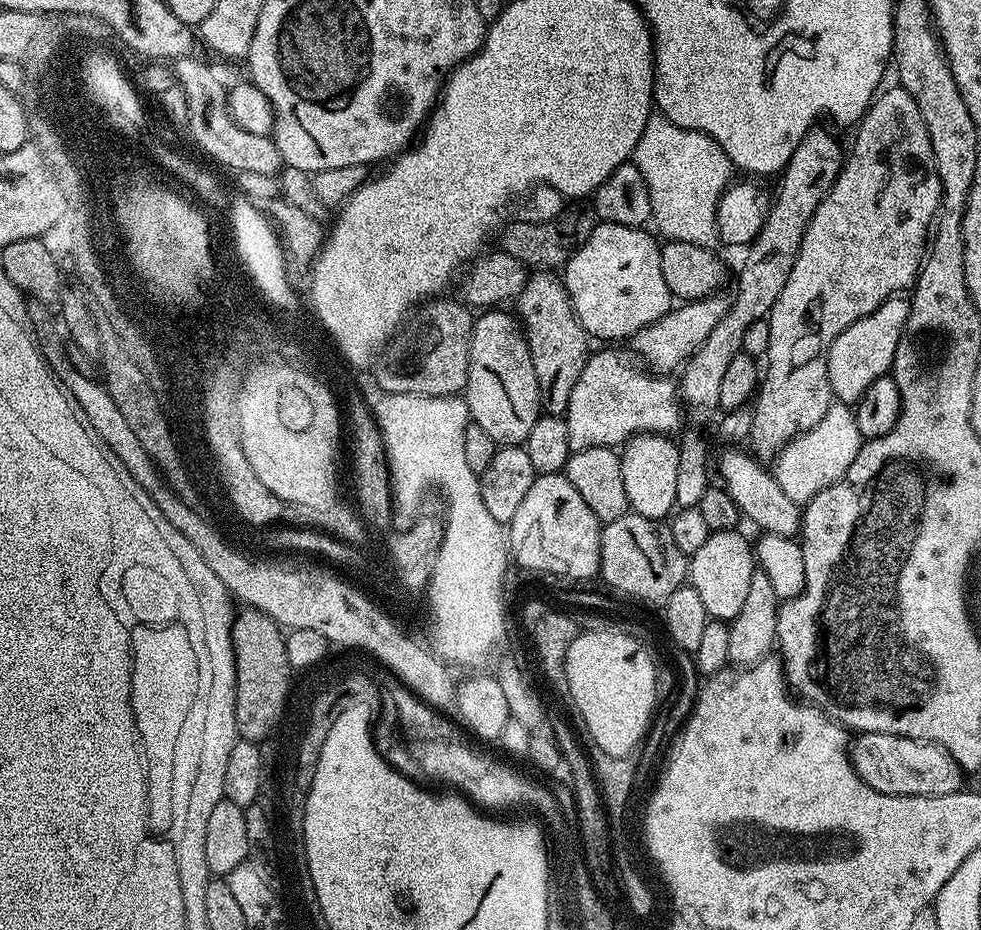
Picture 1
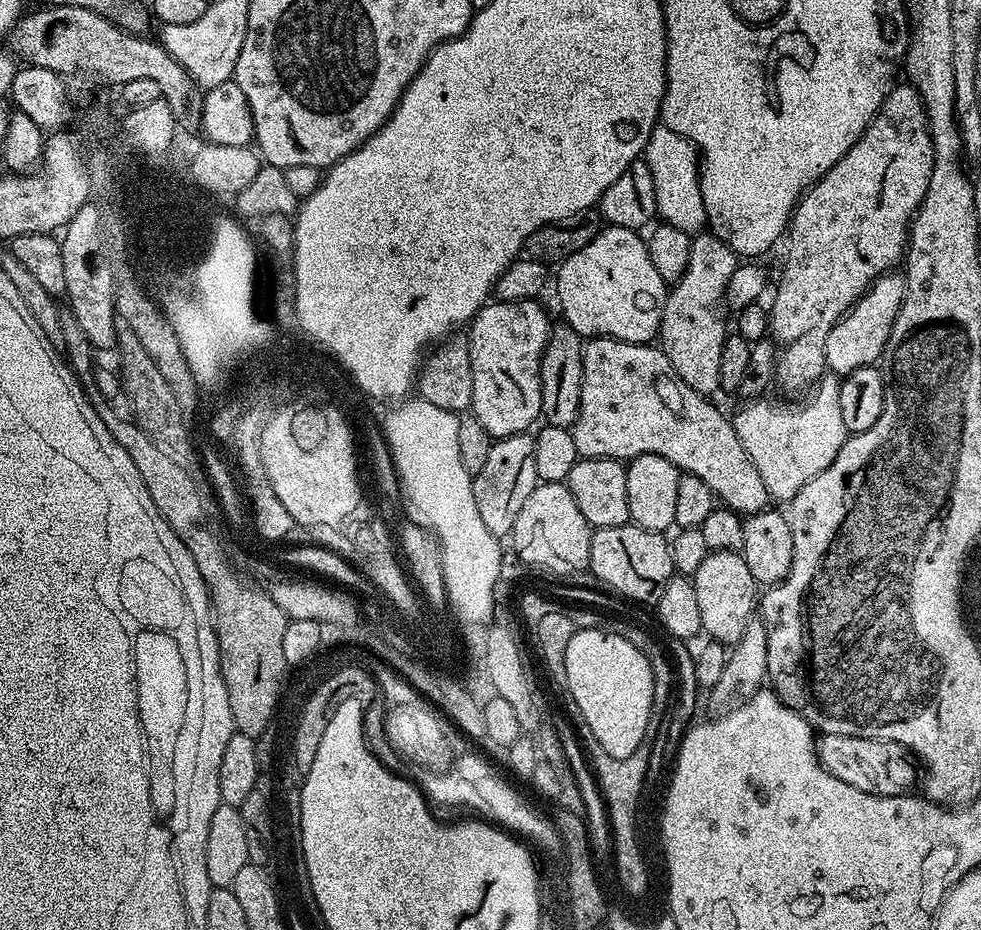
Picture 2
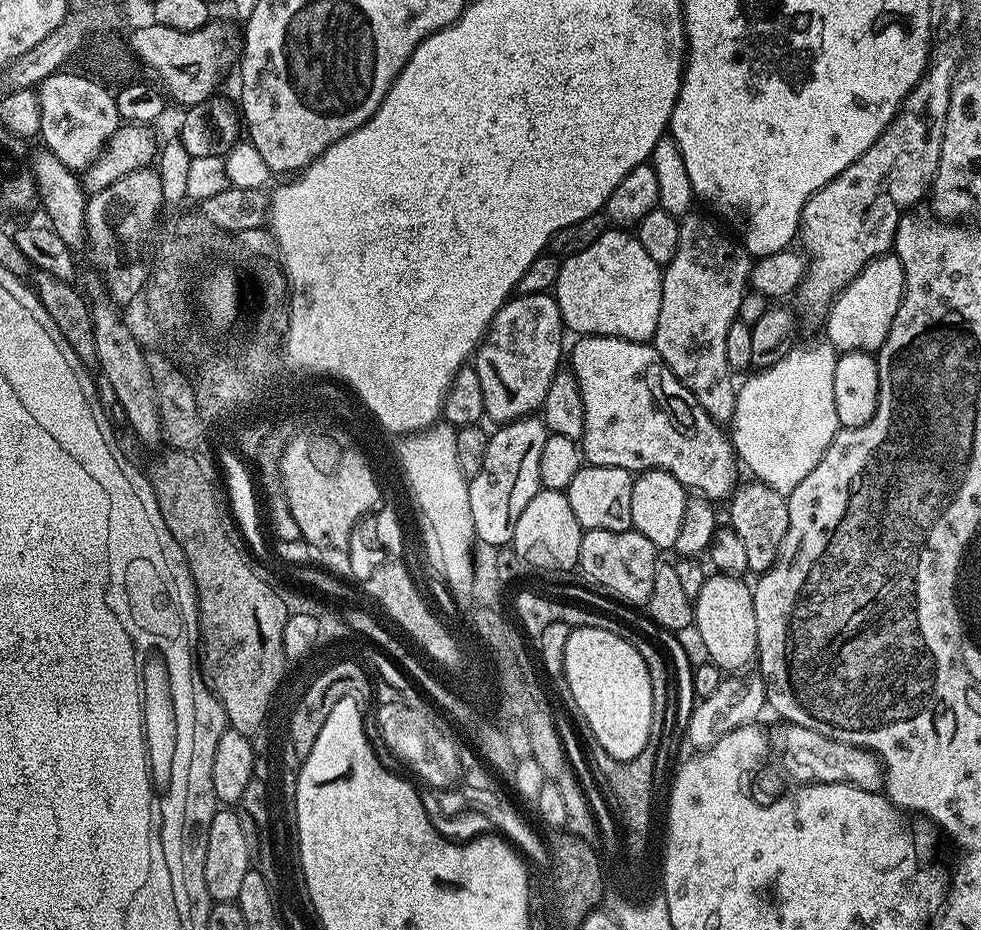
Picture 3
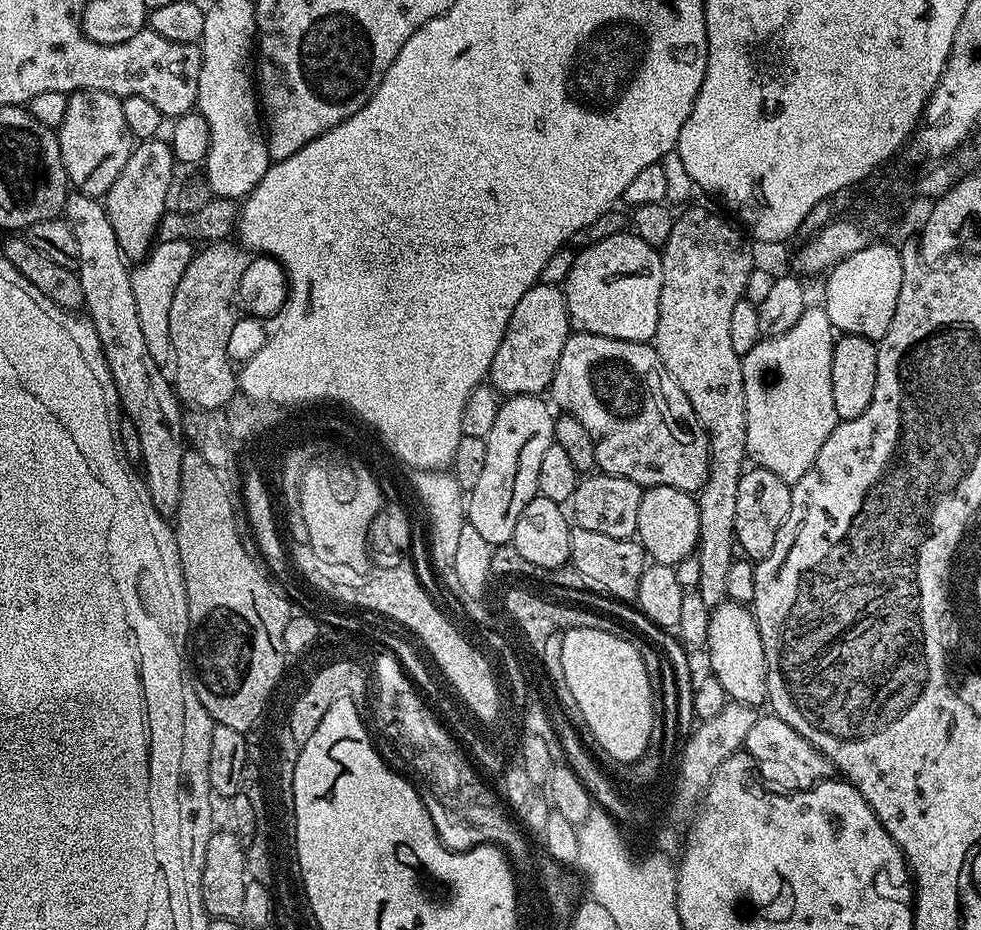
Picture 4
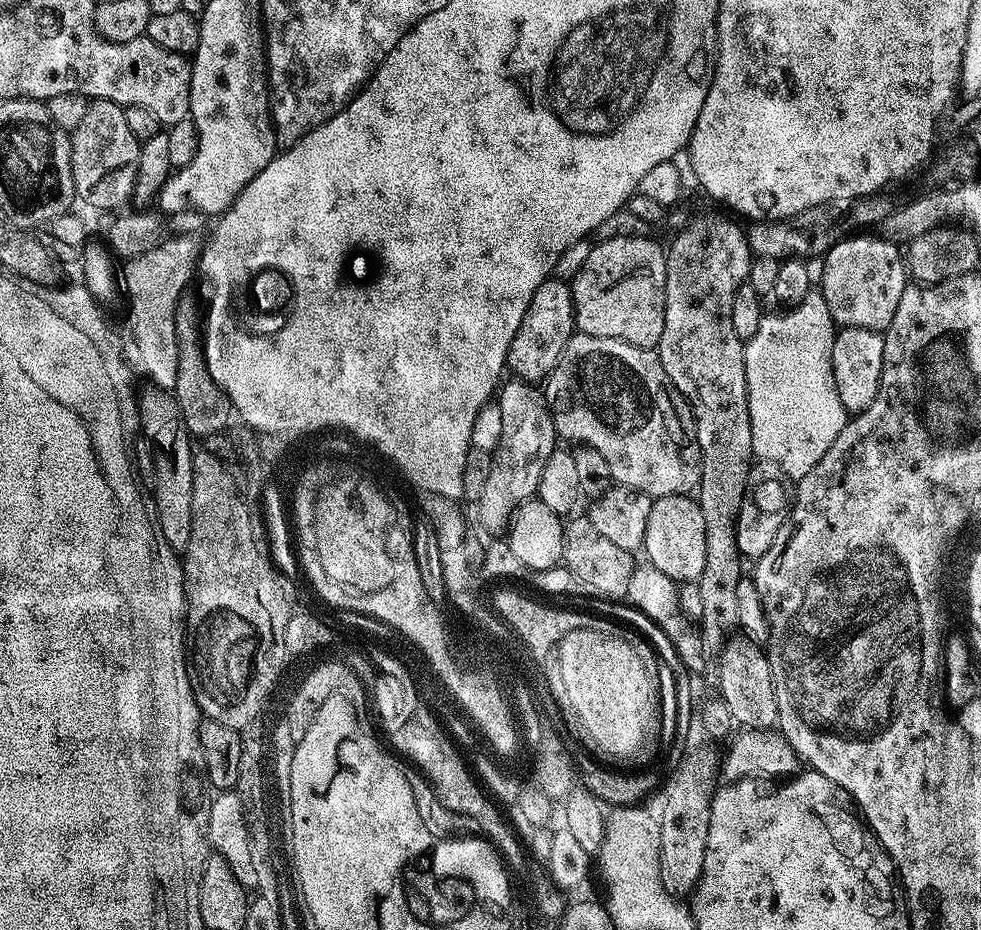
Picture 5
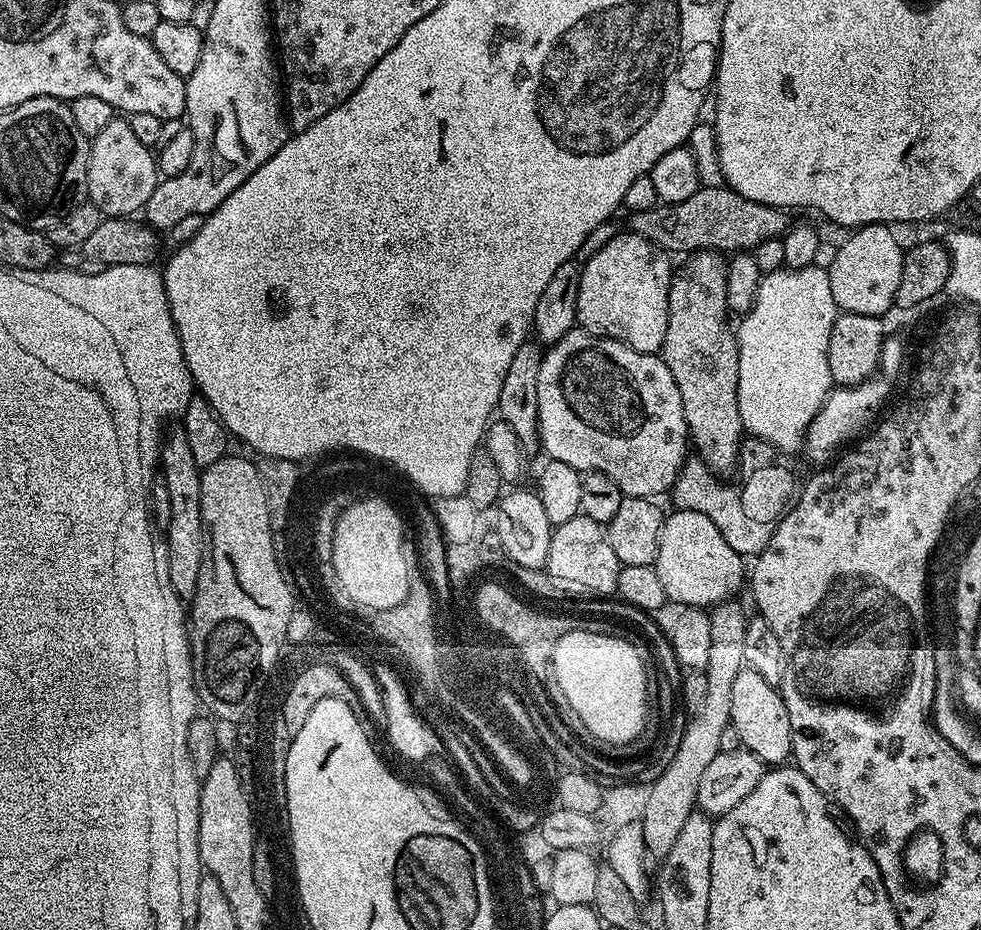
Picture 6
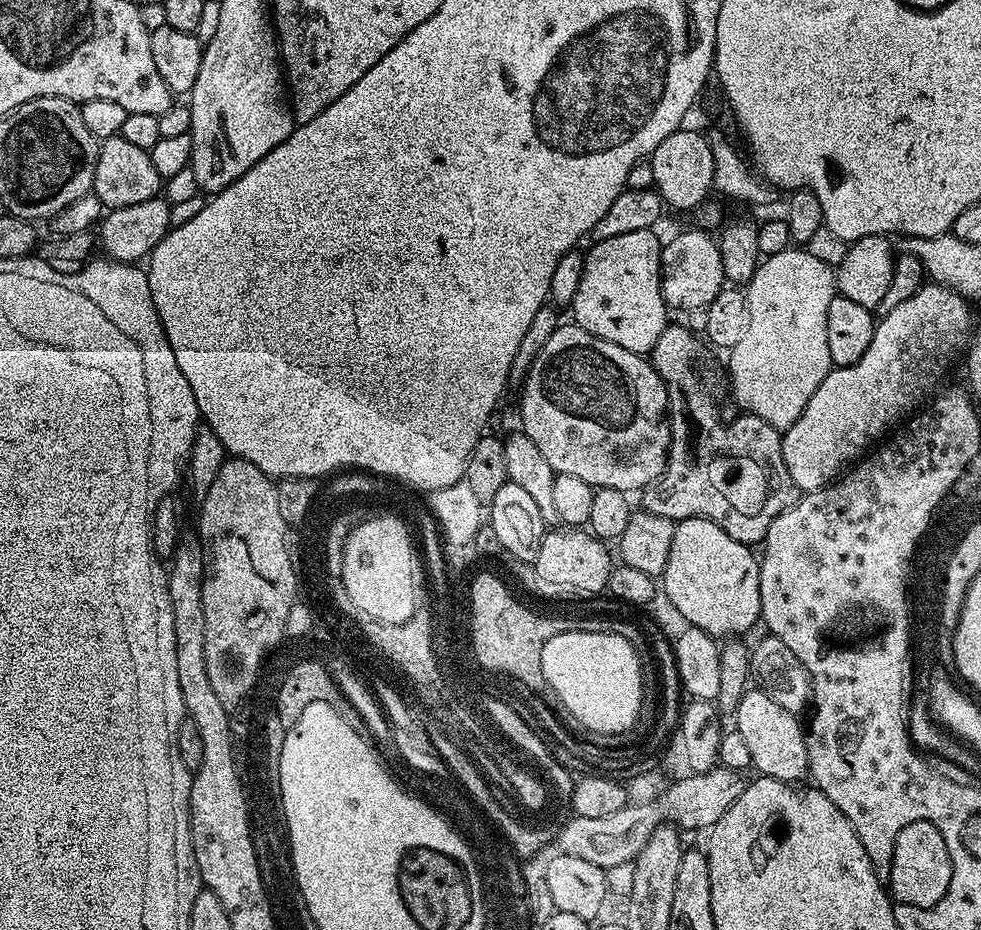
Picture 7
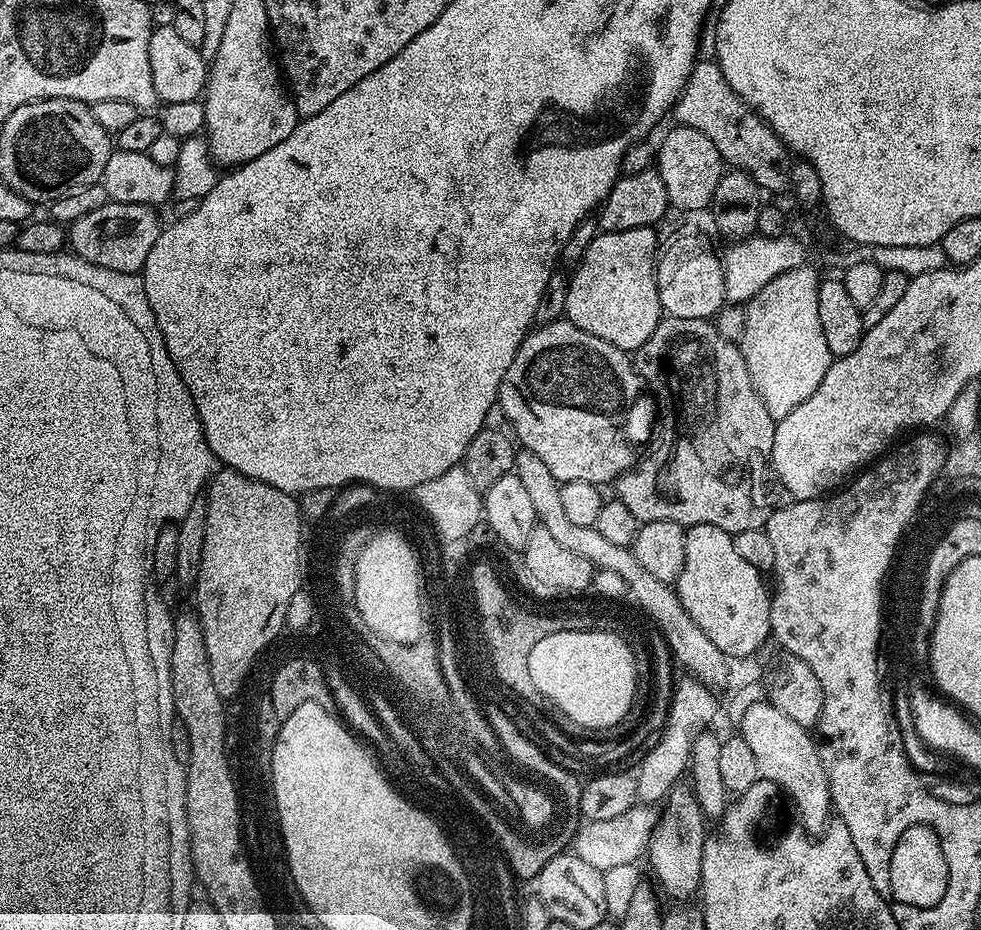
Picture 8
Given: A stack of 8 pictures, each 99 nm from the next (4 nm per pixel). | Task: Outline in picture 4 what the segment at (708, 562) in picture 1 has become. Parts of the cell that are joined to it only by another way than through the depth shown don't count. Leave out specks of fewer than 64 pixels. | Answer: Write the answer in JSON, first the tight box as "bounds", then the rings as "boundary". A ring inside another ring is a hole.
{"bounds":[708,599,768,705],"boundary":[[[725,599],[713,609],[708,630],[708,664],[711,675],[722,682],[729,701],[737,704],[763,705],[768,698],[768,667],[762,650],[762,634],[758,634],[756,618],[751,607],[736,600]]]}

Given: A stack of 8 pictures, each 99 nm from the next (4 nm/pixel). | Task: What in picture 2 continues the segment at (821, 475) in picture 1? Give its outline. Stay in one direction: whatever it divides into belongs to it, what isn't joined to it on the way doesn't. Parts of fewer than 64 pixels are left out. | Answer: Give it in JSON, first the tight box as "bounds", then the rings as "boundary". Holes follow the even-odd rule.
{"bounds":[734,374,850,501],"boundary":[[[824,374],[815,385],[813,396],[802,406],[763,396],[747,401],[734,415],[738,438],[766,483],[773,501],[793,500],[798,490],[802,490],[810,478],[822,474],[822,470],[834,462],[838,450],[842,450],[850,434],[842,422],[839,393],[840,380],[835,375]]]}

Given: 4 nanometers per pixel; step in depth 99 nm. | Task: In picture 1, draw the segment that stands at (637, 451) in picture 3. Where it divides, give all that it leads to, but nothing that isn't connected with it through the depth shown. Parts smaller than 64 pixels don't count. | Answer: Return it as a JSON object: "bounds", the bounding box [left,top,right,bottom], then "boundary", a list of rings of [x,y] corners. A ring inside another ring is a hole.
{"bounds":[564,346,801,537],"boundary":[[[612,346],[601,348],[601,352],[593,351],[586,366],[582,366],[582,374],[570,393],[570,406],[564,411],[572,453],[591,448],[619,449],[643,432],[679,433],[682,401],[677,381],[664,374],[653,374],[627,351],[615,352]],[[732,446],[720,456],[720,476],[722,486],[740,509],[741,517],[753,520],[760,527],[761,533],[770,532],[779,536],[795,537],[800,531],[801,505],[790,499],[776,481],[775,475],[762,466],[761,461],[747,451]],[[744,451],[744,452],[740,452]]]}

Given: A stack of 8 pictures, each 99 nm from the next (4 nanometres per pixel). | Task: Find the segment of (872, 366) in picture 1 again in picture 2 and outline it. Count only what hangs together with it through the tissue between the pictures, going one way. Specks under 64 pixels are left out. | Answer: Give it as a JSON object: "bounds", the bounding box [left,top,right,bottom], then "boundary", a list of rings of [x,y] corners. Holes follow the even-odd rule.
{"bounds":[824,270,906,378],"boundary":[[[893,270],[880,276],[869,286],[864,297],[832,327],[830,334],[826,334],[824,362],[829,373],[843,378],[854,370],[875,365],[883,357],[894,318],[898,318],[904,301],[906,280],[898,273],[899,271]]]}

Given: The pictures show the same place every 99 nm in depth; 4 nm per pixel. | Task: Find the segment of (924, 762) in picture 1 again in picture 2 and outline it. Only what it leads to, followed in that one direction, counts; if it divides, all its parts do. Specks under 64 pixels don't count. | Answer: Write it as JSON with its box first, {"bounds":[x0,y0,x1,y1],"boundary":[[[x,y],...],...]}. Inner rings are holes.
{"bounds":[817,734,918,797],"boundary":[[[822,734],[817,739],[817,756],[820,764],[832,776],[855,789],[878,797],[899,796],[911,791],[918,780],[918,768],[901,744],[893,740],[858,738],[854,735]]]}

